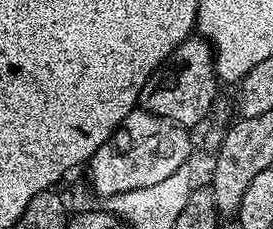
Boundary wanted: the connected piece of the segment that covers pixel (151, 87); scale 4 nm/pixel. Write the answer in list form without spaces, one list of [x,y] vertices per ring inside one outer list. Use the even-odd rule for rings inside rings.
[[[198,34],[187,37],[177,50],[173,50],[170,58],[164,62],[158,70],[145,82],[137,101],[138,107],[149,114],[160,116],[161,118],[171,119],[173,123],[182,124],[186,129],[194,129],[194,124],[199,124],[211,112],[211,107],[215,104],[215,95],[219,92],[221,81],[215,74],[215,54],[211,51],[210,44]]]

